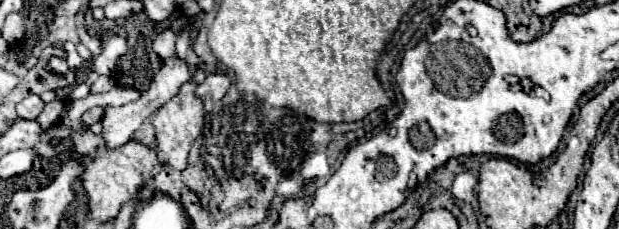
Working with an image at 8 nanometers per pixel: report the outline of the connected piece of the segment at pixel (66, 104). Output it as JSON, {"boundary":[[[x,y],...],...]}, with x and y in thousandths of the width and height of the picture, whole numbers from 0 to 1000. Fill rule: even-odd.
{"boundary":[[[89,432],[89,441],[82,441],[82,450],[73,459],[73,476],[69,476],[69,493],[60,511],[60,528],[66,537],[66,555],[82,555],[82,546],[86,546],[89,528],[95,528],[111,476],[115,476],[115,432],[108,432],[108,441]]]}

